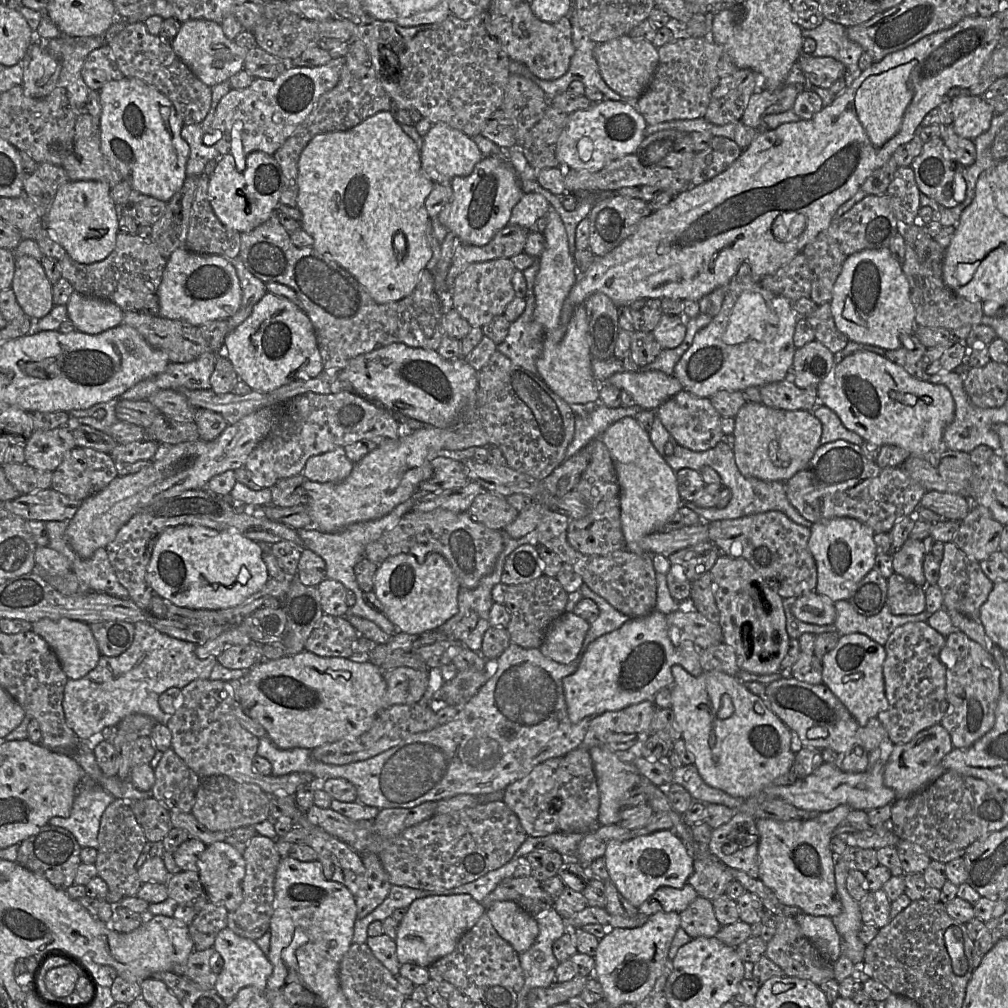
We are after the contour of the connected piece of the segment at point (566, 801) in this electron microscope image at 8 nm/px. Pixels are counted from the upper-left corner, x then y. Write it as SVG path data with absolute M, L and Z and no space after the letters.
M582 747L537 765L527 776L510 784L503 792L503 802L517 815L528 836L588 832L576 850L577 862L584 868L604 856L609 841L625 841L650 833L646 827L628 830L618 824L598 825L600 797L597 780L590 754Z

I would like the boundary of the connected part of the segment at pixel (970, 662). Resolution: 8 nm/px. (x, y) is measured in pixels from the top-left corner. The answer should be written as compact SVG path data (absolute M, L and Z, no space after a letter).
M959 630L946 637L940 660L946 668L947 702L940 724L949 733L954 748L966 749L994 726L995 709L1001 695L999 670L993 656Z

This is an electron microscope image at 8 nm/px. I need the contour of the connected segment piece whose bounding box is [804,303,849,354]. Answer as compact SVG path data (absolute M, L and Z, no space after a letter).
M829 303L818 305L811 314L804 318L813 329L815 340L822 343L833 354L846 347L849 339L837 329Z

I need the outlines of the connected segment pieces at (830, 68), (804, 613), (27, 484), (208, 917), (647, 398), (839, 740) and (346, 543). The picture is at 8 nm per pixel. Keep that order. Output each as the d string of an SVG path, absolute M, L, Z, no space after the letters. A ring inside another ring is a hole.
M801 52L797 63L808 84L829 89L838 79L844 78L846 68L833 57L814 57Z
M816 591L799 598L788 598L792 614L800 621L814 625L833 624L837 617L834 602Z
M4 463L2 469L10 483L21 494L31 494L51 488L53 475L51 471L35 469L25 463Z
M208 902L188 925L188 932L197 951L212 948L218 932L227 927L228 911L224 906Z
M661 371L620 372L610 376L607 383L632 395L643 410L656 411L669 398L683 390L680 381Z
M794 677L781 678L766 686L765 697L764 702L767 707L792 732L798 734L803 747L818 750L829 748L838 755L844 755L851 752L856 746L860 746L870 753L881 745L891 743L887 731L877 717L871 718L864 727L860 726L843 703L823 683L812 685ZM814 726L826 729L827 736L809 739L807 731Z
M418 489L407 501L398 505L392 512L386 516L366 521L359 522L348 526L347 528L337 533L324 533L312 528L312 525L298 529L298 534L303 541L304 548L312 550L314 553L319 555L326 564L326 578L332 579L342 583L346 589L353 592L356 596L356 603L353 607L349 608L349 614L365 618L372 621L378 627L380 627L385 633L394 636L400 632L397 628L389 621L386 615L380 611L371 608L363 599L363 591L360 589L356 576L355 566L365 558L366 546L378 539L384 532L394 528L400 519L411 512L415 504L428 492Z

